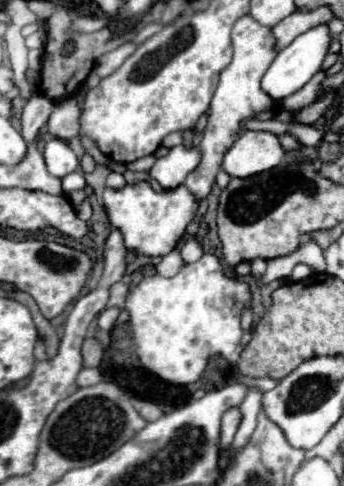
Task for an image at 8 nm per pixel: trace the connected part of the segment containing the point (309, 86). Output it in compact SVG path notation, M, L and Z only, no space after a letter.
M325 71L316 73L316 75L314 75L314 77L312 77L312 79L298 92L278 101L278 107L282 106L282 109L295 112L312 104L317 98L320 83L326 77L325 73Z

